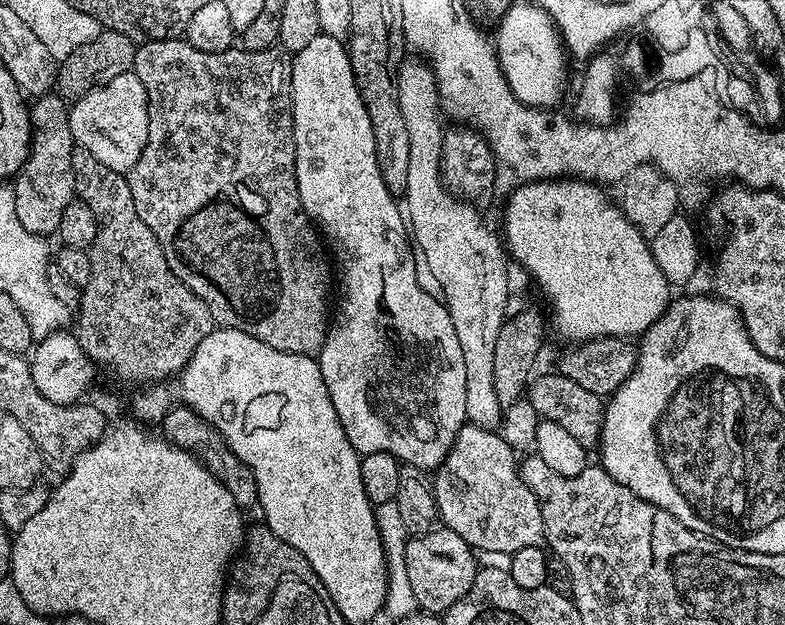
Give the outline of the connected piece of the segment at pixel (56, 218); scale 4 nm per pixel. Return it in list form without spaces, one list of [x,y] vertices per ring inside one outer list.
[[[56,94],[35,97],[30,104],[32,148],[14,180],[14,210],[18,210],[18,222],[22,222],[22,226],[35,236],[48,238],[51,232],[53,235],[59,229],[62,210],[66,210],[76,194],[72,161],[74,141],[68,110],[69,105]]]

